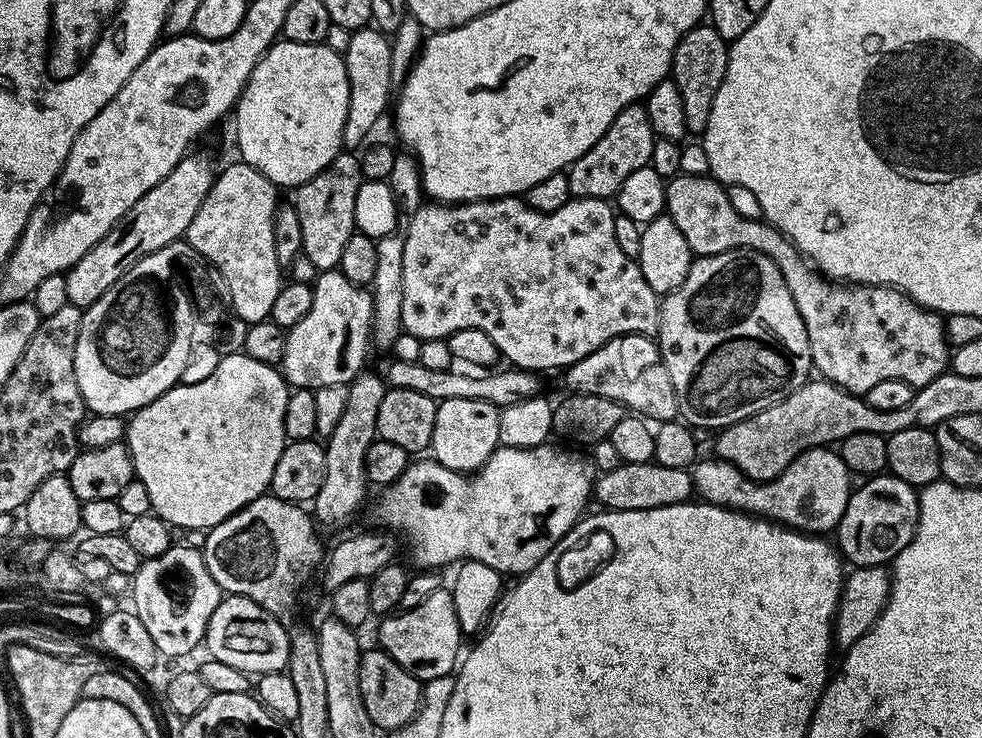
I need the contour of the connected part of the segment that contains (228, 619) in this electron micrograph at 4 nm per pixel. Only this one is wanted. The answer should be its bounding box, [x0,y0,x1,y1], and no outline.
[202,594,292,674]

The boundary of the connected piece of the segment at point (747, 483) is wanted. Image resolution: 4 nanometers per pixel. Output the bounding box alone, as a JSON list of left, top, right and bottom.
[691,446,854,534]

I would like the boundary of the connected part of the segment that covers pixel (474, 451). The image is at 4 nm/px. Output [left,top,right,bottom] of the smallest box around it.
[430,398,501,474]

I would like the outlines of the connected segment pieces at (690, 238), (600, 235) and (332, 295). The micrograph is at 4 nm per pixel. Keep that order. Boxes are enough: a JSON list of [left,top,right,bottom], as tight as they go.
[[664,174,949,394],[402,196,661,374],[278,270,373,389]]

